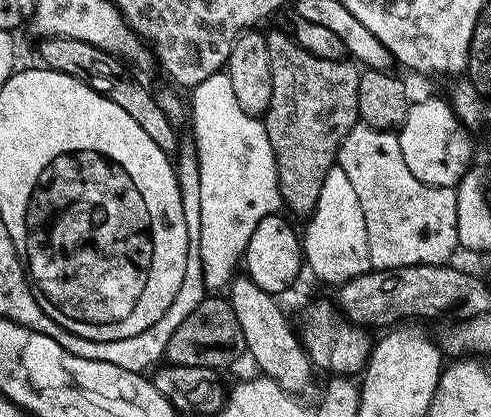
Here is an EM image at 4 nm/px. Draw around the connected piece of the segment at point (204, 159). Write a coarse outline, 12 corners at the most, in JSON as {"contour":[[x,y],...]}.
{"contour":[[227,72],[192,90],[200,296],[282,209],[268,132]]}

